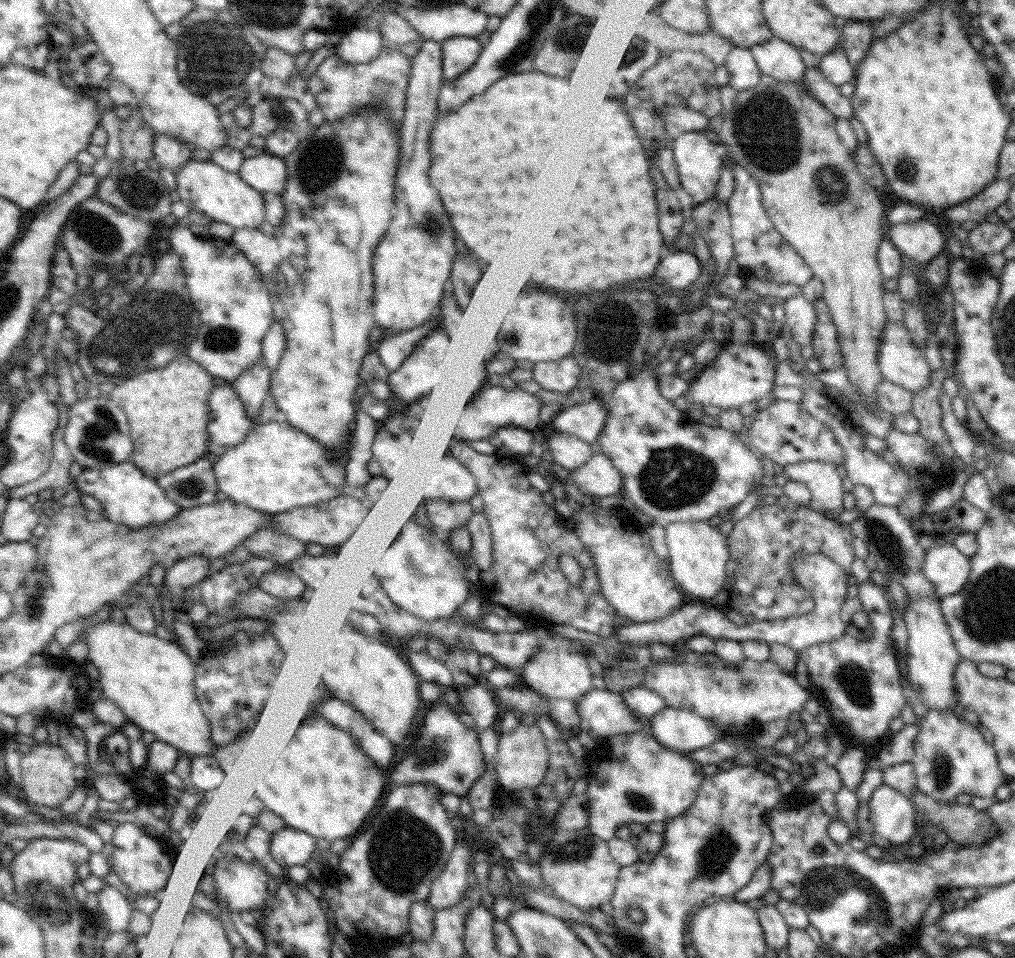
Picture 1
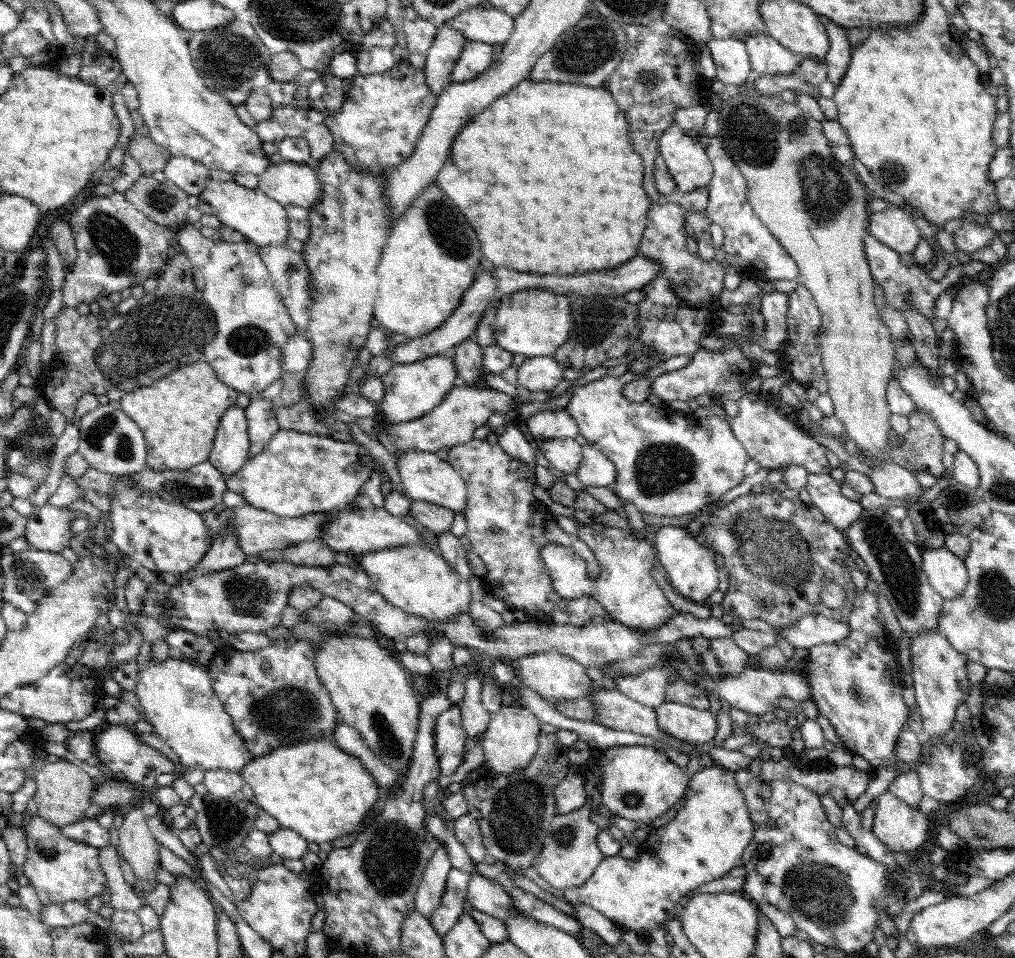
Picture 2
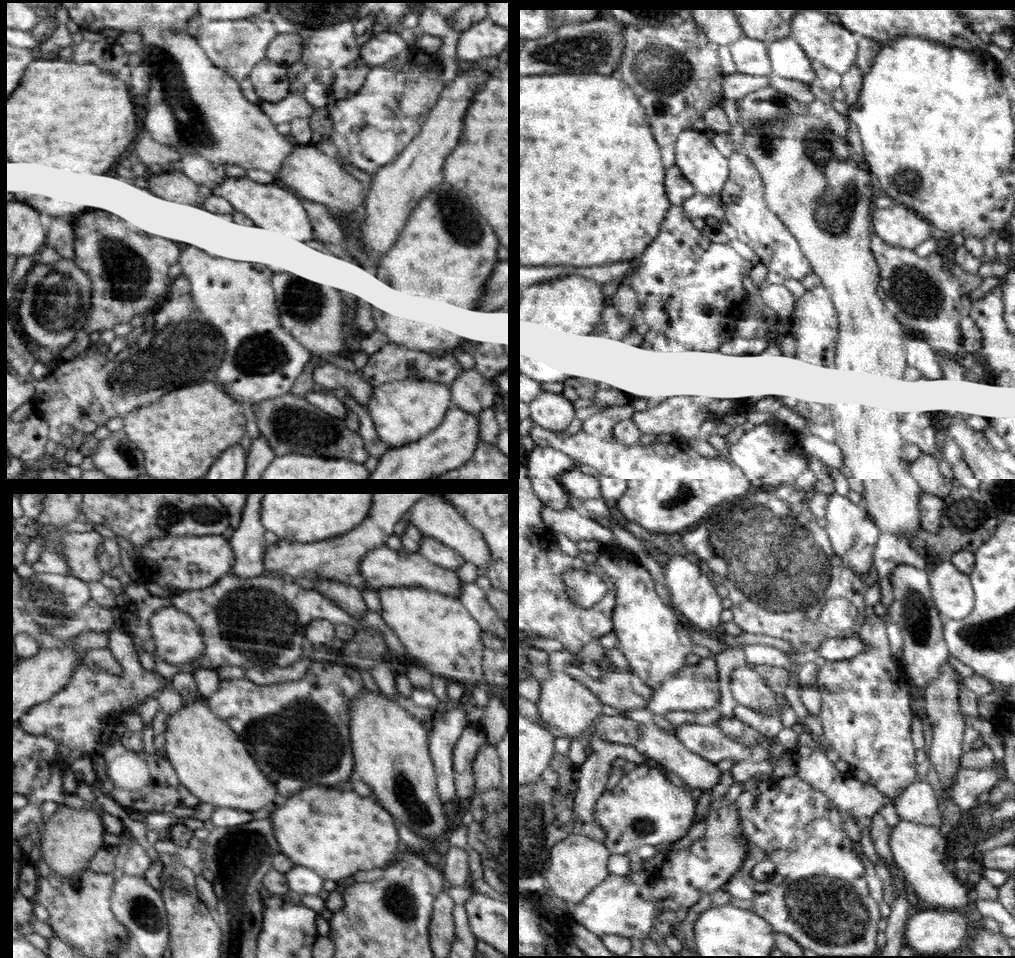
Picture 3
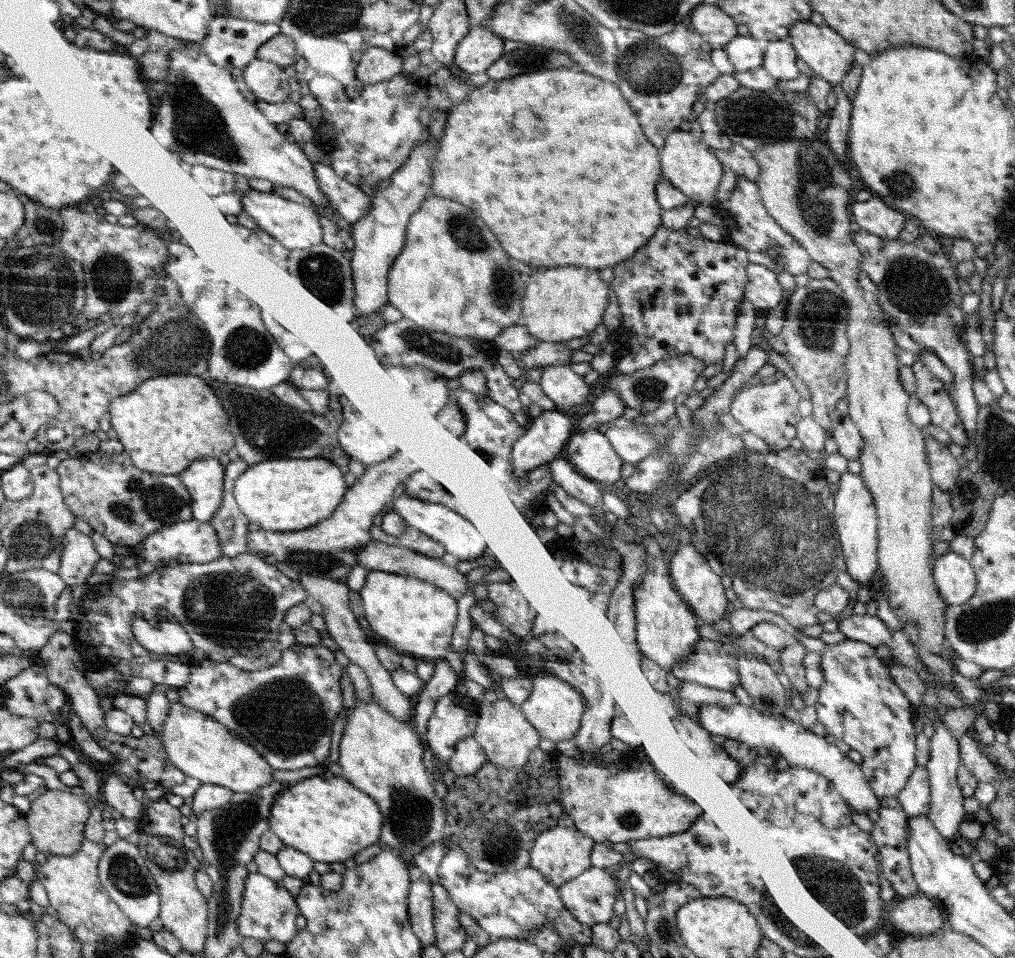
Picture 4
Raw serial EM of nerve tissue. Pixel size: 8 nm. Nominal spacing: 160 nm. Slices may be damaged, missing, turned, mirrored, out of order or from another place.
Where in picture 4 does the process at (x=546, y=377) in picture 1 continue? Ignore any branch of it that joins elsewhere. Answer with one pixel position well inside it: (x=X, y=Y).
(x=569, y=390)

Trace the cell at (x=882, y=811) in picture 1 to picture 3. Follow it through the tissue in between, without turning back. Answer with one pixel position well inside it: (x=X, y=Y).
(x=919, y=850)

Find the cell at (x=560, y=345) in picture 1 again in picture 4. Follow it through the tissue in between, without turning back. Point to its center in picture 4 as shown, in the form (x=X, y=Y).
(x=566, y=303)

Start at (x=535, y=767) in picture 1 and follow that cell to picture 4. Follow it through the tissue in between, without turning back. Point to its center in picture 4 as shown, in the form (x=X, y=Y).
(x=506, y=736)

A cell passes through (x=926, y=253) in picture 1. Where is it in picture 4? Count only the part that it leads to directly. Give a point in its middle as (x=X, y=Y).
(x=875, y=218)

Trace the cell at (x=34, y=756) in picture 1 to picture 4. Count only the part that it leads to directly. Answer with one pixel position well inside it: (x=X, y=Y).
(x=57, y=820)

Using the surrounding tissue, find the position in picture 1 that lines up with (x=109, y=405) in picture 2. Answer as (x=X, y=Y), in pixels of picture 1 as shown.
(x=100, y=401)

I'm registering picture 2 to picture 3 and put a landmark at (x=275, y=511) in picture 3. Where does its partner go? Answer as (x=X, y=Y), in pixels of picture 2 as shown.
(x=266, y=484)

